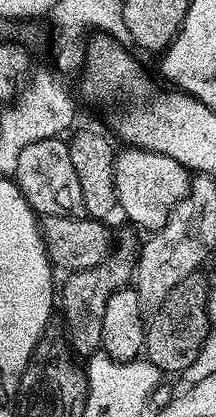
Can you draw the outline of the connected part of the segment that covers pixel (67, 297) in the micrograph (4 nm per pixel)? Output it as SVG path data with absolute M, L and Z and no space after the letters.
M118 247L114 254L104 260L99 266L88 270L72 272L66 277L66 284L59 292L59 306L63 308L63 320L68 334L65 334L70 351L76 357L87 360L100 349L103 313L107 308L107 300L111 295L126 287L135 274L135 258L133 252L127 248Z

